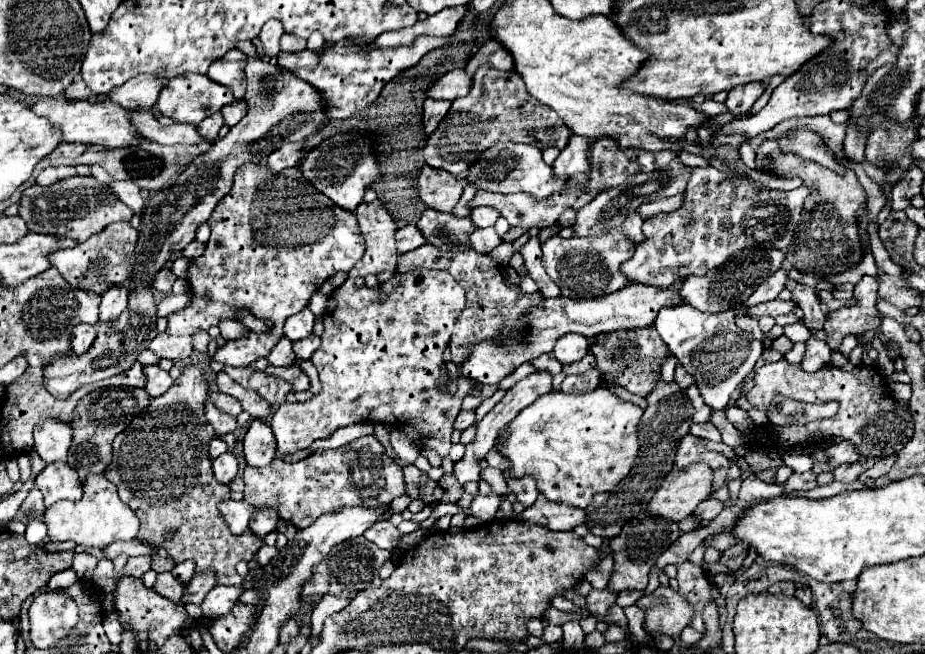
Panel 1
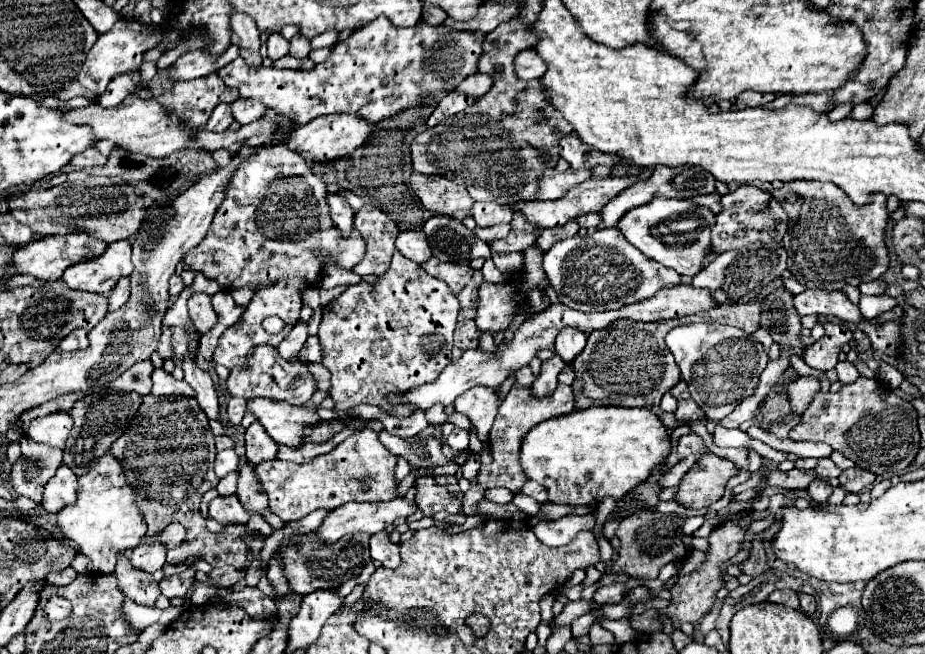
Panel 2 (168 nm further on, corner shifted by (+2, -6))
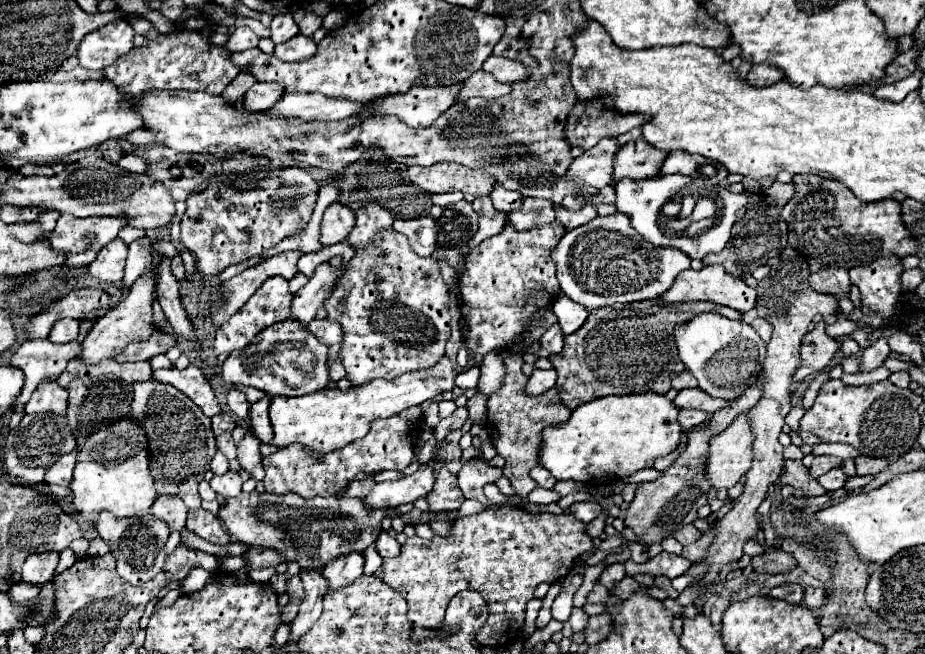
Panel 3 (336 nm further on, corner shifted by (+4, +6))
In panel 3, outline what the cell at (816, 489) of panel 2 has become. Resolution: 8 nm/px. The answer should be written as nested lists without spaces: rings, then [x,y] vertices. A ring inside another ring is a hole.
[[[832,469],[828,473],[824,473],[822,477],[818,477],[818,483],[826,489],[826,491],[836,491],[840,487],[844,487],[844,481],[846,481],[846,475],[842,469]]]

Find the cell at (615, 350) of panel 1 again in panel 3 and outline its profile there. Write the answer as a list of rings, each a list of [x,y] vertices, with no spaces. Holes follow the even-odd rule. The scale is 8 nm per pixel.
[[[648,299],[640,303],[592,309],[584,325],[566,337],[564,349],[550,357],[554,369],[558,371],[556,385],[562,391],[560,401],[568,409],[576,409],[582,403],[606,395],[648,391],[664,395],[670,389],[670,375],[684,371],[672,339],[672,329],[702,311],[720,313],[728,319],[744,319],[744,313],[736,313],[736,309],[710,301],[664,303],[660,299]]]

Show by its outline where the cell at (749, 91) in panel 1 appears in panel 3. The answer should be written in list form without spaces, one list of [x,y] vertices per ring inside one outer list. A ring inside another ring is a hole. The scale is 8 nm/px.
[[[752,65],[746,75],[746,83],[752,87],[768,87],[782,79],[784,79],[784,73],[772,65]]]

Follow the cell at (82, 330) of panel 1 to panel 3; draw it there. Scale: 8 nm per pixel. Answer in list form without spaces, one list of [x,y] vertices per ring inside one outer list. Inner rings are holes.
[[[60,319],[54,323],[52,331],[50,331],[50,341],[52,343],[70,343],[78,337],[80,333],[80,321],[76,319]]]

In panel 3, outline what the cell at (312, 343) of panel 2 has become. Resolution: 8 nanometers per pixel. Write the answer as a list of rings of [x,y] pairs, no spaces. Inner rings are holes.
[[[314,319],[308,329],[312,329],[314,337],[318,341],[324,341],[324,345],[334,345],[342,341],[342,329],[338,323],[332,323],[328,319]]]

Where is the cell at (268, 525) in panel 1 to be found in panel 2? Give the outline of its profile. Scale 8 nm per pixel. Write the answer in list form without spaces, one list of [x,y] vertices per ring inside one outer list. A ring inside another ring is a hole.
[[[248,463],[242,465],[240,477],[238,477],[238,497],[248,513],[262,513],[264,509],[268,509],[268,497],[262,485],[258,483],[260,481],[256,479],[254,467]]]

